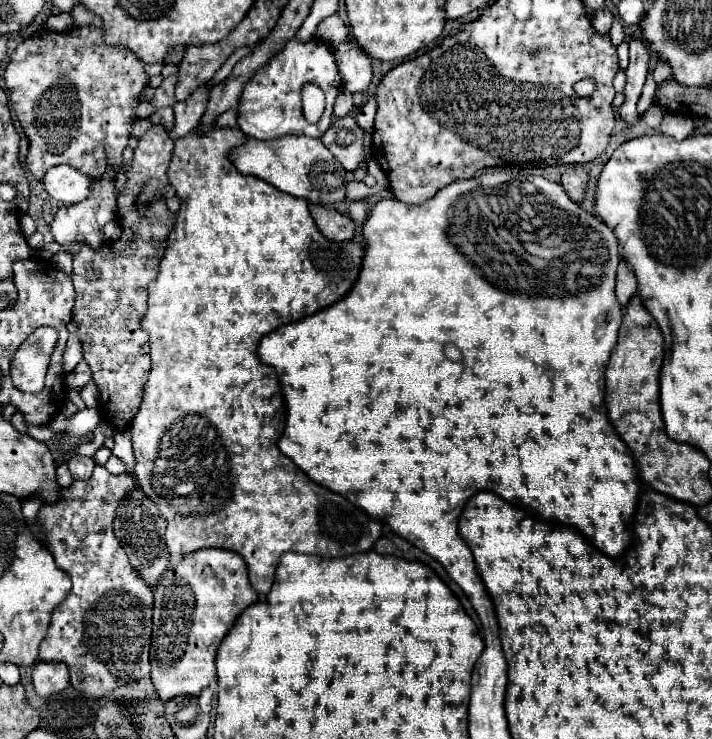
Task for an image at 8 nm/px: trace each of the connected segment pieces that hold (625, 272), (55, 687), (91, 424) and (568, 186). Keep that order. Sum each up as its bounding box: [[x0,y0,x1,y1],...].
[[615,263,637,307],[33,661,69,697],[49,407,101,439],[561,167,587,201]]

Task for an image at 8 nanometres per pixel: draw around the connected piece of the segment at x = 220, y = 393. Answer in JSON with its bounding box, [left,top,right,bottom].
[131,125,381,595]

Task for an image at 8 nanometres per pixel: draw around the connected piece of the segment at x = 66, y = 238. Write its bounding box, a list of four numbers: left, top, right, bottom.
[49,165,117,247]

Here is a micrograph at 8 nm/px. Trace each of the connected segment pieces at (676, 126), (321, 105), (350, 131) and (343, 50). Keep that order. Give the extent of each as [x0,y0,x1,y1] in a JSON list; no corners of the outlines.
[[661,113,695,139],[301,83,325,123],[321,115,365,171],[333,41,373,93]]

